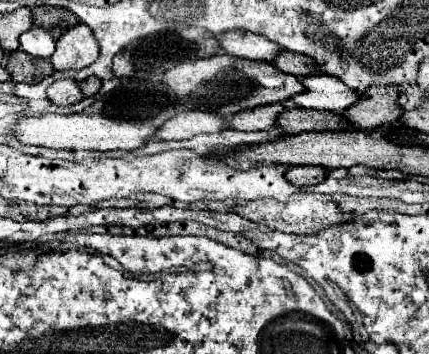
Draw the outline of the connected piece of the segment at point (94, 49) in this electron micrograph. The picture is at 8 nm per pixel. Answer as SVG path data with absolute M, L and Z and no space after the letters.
M75 24L59 40L49 58L55 70L81 70L99 58L99 44L87 24Z

